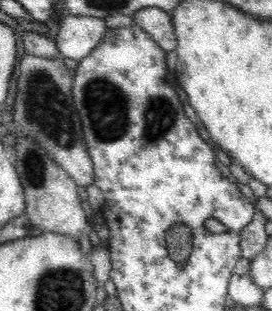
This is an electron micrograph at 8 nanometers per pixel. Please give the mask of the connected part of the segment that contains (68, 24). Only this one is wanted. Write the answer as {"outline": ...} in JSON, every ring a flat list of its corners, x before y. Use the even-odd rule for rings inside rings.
{"outline":[[65,17,54,31,53,40,64,58,79,62,91,55,108,28,106,21,98,17]]}

